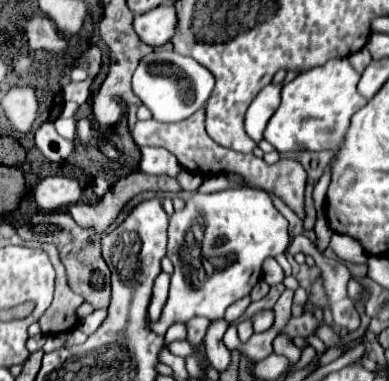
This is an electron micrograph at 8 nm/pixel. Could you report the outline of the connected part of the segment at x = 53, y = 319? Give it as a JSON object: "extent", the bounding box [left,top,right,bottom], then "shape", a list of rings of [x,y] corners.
{"extent":[38,245,84,335],"shape":[[[46,245],[42,249],[50,255],[50,261],[56,269],[56,293],[52,305],[46,309],[46,313],[40,317],[38,323],[44,335],[58,335],[74,329],[74,325],[80,323],[76,317],[76,309],[82,305],[84,299],[68,289],[66,271],[58,257],[58,249],[54,245]]]}

